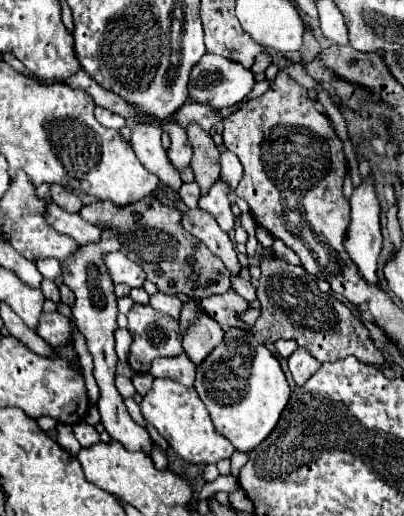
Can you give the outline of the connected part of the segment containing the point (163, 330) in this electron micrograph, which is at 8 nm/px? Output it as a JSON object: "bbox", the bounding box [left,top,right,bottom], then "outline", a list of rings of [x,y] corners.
{"bbox":[128,304,184,372],"outline":[[[134,304],[134,308],[128,312],[128,332],[134,338],[130,354],[128,354],[128,364],[134,372],[148,372],[154,358],[178,356],[184,352],[178,320],[172,316],[166,316],[162,312],[156,312],[152,306]]]}

